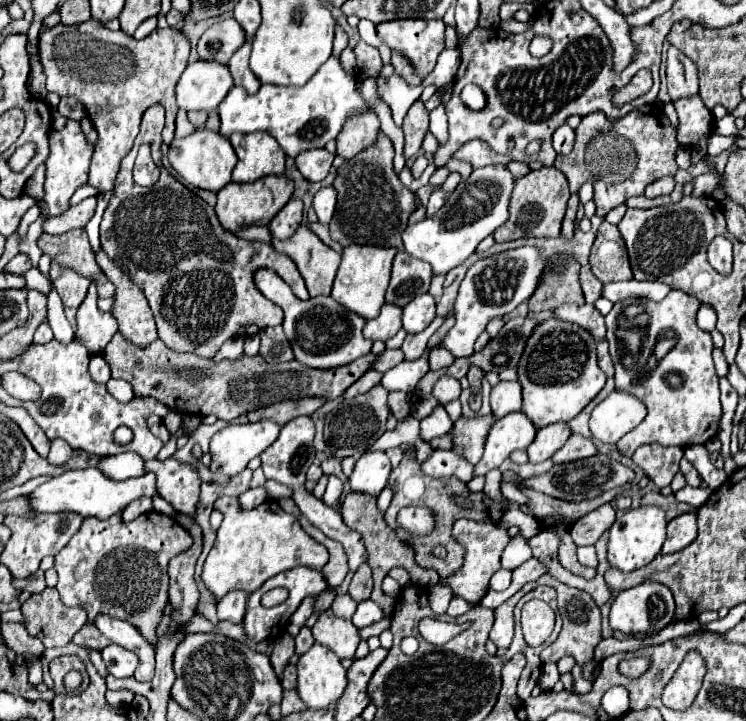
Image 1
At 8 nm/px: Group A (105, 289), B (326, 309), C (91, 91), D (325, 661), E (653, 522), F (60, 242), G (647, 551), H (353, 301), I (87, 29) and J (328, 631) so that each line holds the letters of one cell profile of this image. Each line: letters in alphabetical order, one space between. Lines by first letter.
A F
B
C I
D
E G
H
J

